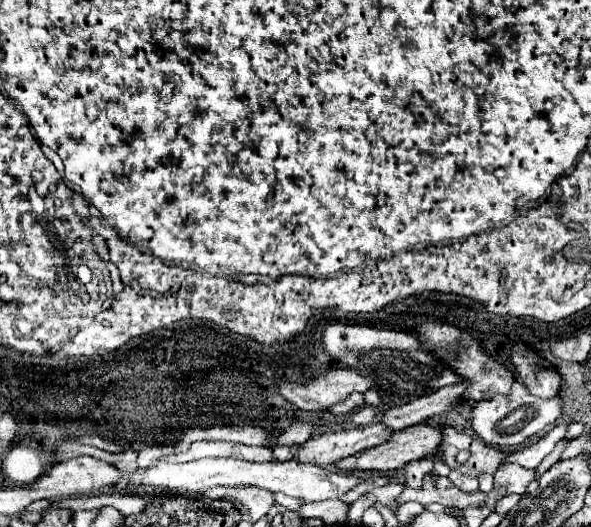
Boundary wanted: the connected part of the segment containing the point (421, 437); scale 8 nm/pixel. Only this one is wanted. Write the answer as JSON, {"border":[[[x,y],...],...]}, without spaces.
{"border":[[[421,423],[421,425],[413,425],[407,427],[405,431],[397,431],[387,443],[373,447],[369,451],[363,451],[359,455],[351,455],[347,459],[339,459],[339,463],[333,463],[333,467],[341,469],[341,471],[381,471],[381,473],[395,473],[399,469],[403,469],[409,461],[415,459],[423,459],[427,455],[431,455],[435,451],[435,447],[439,445],[441,431],[437,425],[433,423]]]}

